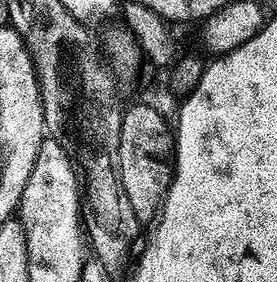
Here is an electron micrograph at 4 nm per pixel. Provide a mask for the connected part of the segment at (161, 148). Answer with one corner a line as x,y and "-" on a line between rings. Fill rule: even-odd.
139,102
133,104
122,113
120,182
123,183
124,193
128,194
138,219
146,222
155,215
156,209
165,197
166,189
170,186
170,181
174,179
174,133
171,121
156,114
152,106

